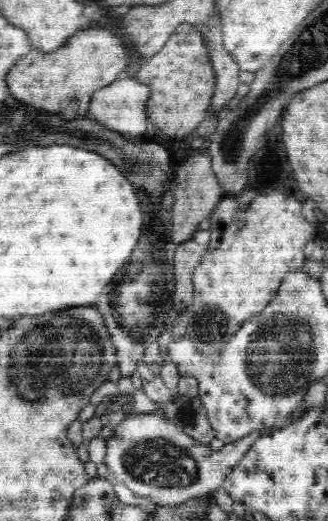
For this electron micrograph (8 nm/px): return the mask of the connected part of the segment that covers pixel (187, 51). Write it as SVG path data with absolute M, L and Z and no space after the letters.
M187 23L179 25L175 35L171 35L167 45L163 47L163 51L153 55L139 69L137 79L151 87L151 95L148 96L145 109L148 121L158 132L183 137L187 133L196 132L199 123L209 115L208 108L211 107L211 97L215 91L215 73L203 39L195 31L195 27Z

